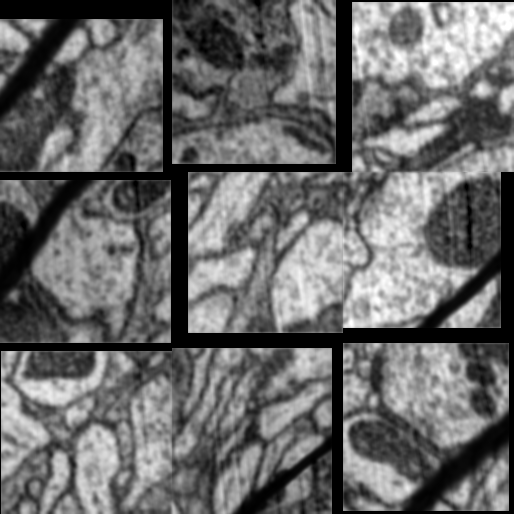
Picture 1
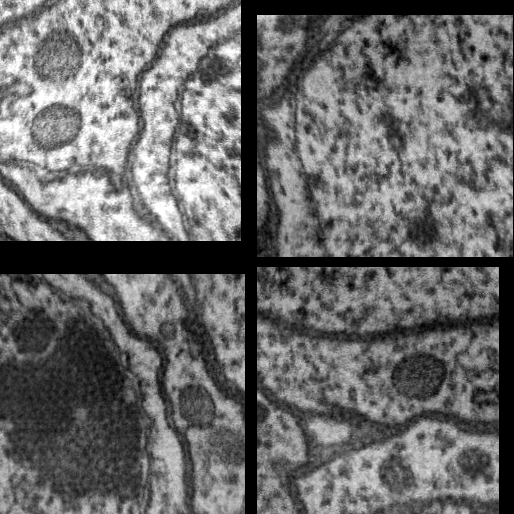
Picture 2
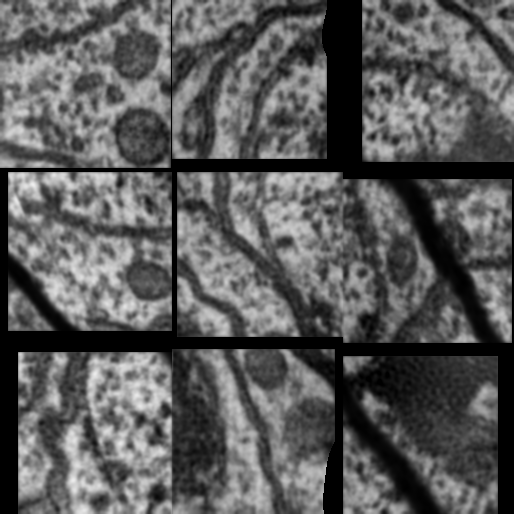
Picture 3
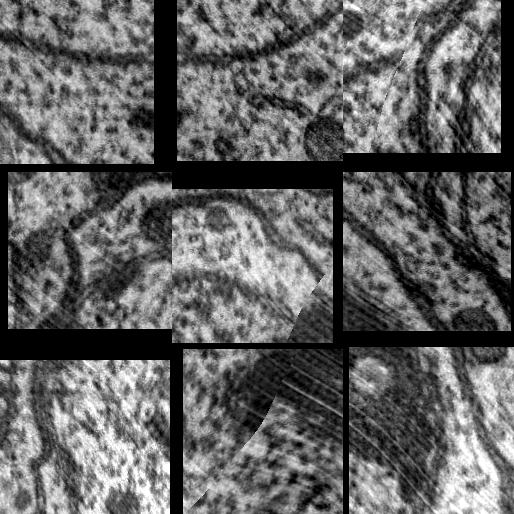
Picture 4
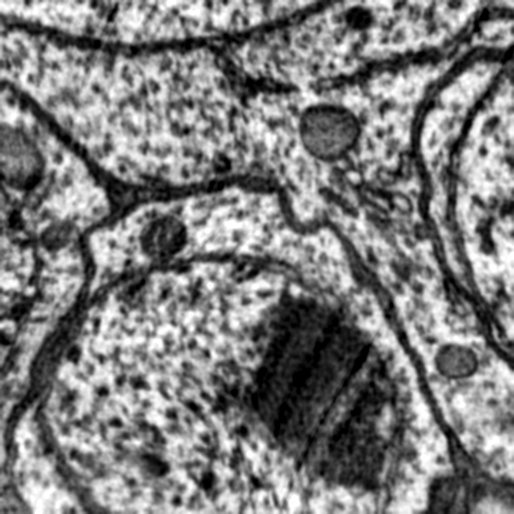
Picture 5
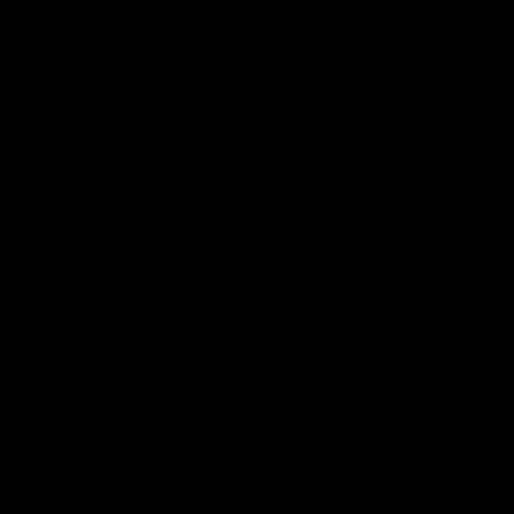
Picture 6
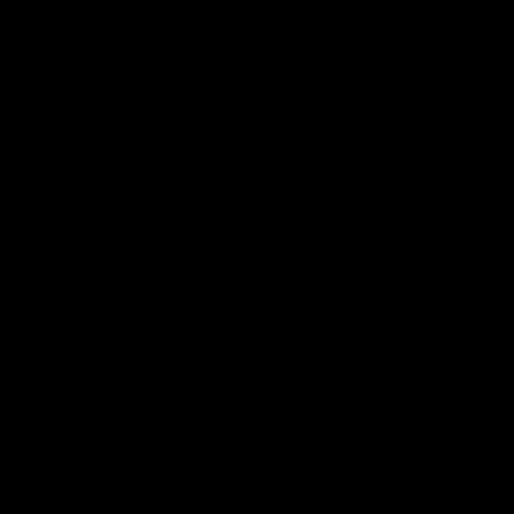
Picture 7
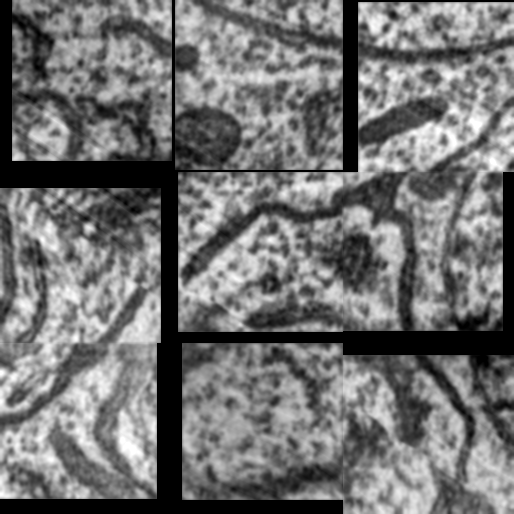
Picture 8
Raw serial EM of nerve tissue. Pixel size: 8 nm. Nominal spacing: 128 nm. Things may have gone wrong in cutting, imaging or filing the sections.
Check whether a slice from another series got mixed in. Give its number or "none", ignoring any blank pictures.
1

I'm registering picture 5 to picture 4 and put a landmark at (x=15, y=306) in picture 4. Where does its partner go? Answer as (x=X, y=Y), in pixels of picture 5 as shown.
(x=27, y=296)

